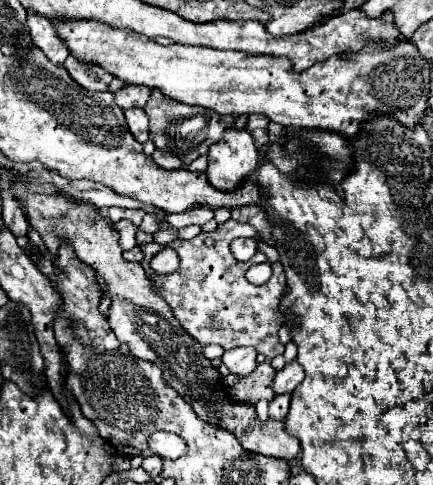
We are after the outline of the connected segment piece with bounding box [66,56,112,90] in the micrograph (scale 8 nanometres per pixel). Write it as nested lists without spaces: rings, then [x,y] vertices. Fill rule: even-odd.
[[[68,56],[66,70],[82,88],[88,88],[88,90],[106,90],[108,84],[112,82],[112,76],[108,72],[104,72],[102,68],[92,70],[86,64],[78,62],[74,56]]]

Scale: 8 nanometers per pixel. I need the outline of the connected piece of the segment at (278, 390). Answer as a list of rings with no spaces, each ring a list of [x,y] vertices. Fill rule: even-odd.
[[[296,360],[288,362],[274,378],[274,394],[290,394],[304,380],[304,370]]]

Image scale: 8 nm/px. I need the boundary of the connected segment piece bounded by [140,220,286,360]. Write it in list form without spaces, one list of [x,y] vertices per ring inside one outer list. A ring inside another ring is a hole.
[[[228,220],[226,224],[220,224],[216,232],[202,232],[192,240],[174,240],[170,248],[178,254],[180,266],[172,274],[156,274],[150,268],[150,260],[164,248],[162,244],[140,244],[144,252],[142,266],[148,278],[152,276],[156,288],[160,290],[160,296],[164,296],[164,300],[170,304],[176,320],[200,344],[220,344],[224,350],[238,346],[254,346],[260,354],[272,360],[274,356],[284,352],[284,344],[278,340],[278,330],[284,324],[284,320],[280,320],[280,302],[286,292],[284,268],[280,262],[272,264],[274,274],[270,276],[270,280],[262,286],[254,286],[246,280],[246,270],[254,264],[266,262],[268,258],[262,252],[256,252],[252,260],[238,262],[230,252],[230,242],[234,238],[256,238],[256,234],[258,232],[252,226]],[[206,238],[214,238],[216,244],[206,246]]]

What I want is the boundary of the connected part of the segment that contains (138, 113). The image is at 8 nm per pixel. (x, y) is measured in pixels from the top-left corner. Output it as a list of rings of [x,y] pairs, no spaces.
[[[130,108],[130,110],[124,110],[124,116],[126,116],[126,124],[132,132],[132,136],[144,144],[148,140],[148,116],[142,108]]]

